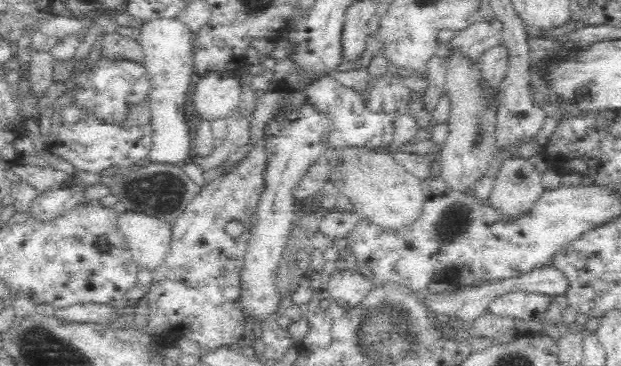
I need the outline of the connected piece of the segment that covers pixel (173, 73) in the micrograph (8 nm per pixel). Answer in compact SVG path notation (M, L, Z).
M153 18L140 22L139 37L144 58L143 64L150 73L150 116L152 126L152 149L149 160L183 164L195 153L195 143L189 136L187 100L195 72L192 62L194 35L179 18Z

